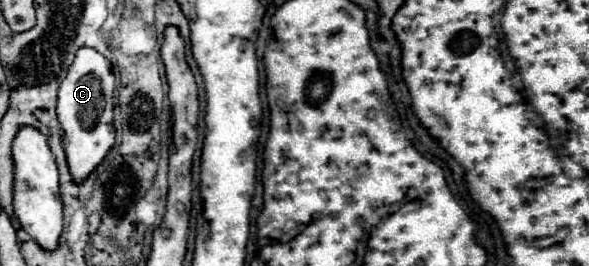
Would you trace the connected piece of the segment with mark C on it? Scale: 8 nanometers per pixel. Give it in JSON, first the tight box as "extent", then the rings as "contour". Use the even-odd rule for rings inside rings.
{"extent":[58,47,116,181],"contour":[[[80,47],[66,79],[58,89],[58,121],[64,131],[64,151],[74,181],[84,181],[114,145],[114,87],[116,79],[110,61],[92,47]]]}

